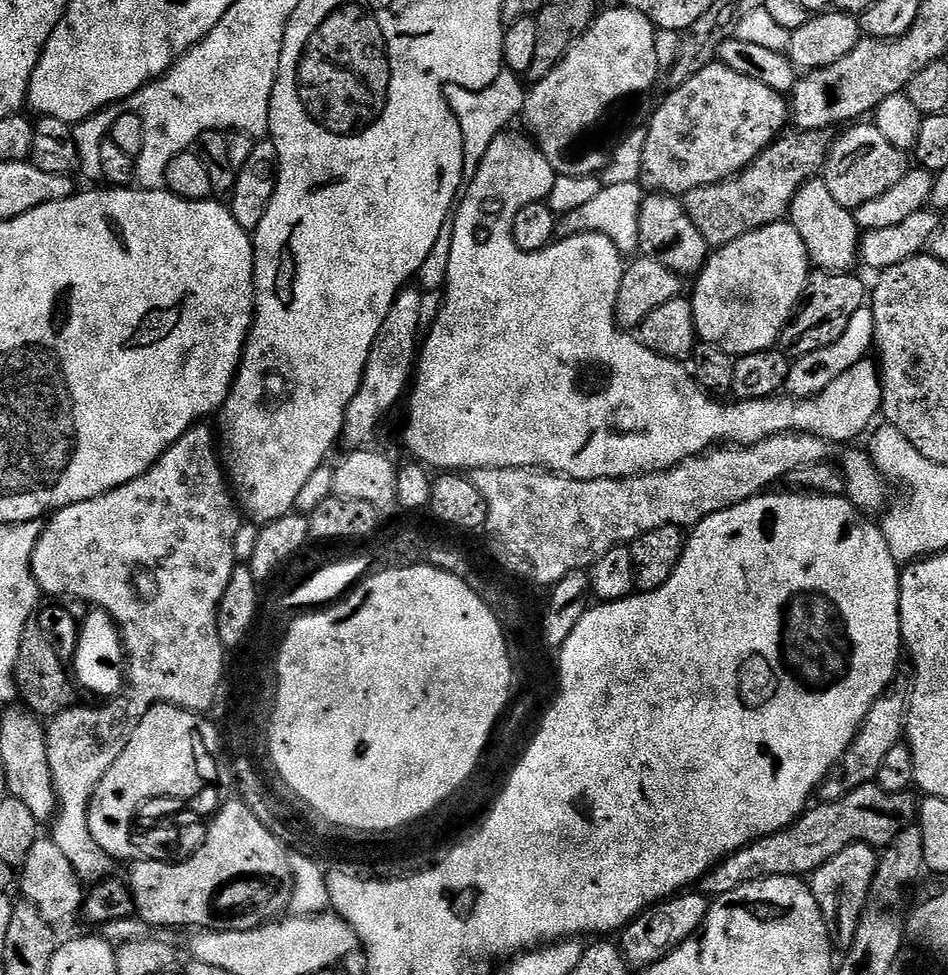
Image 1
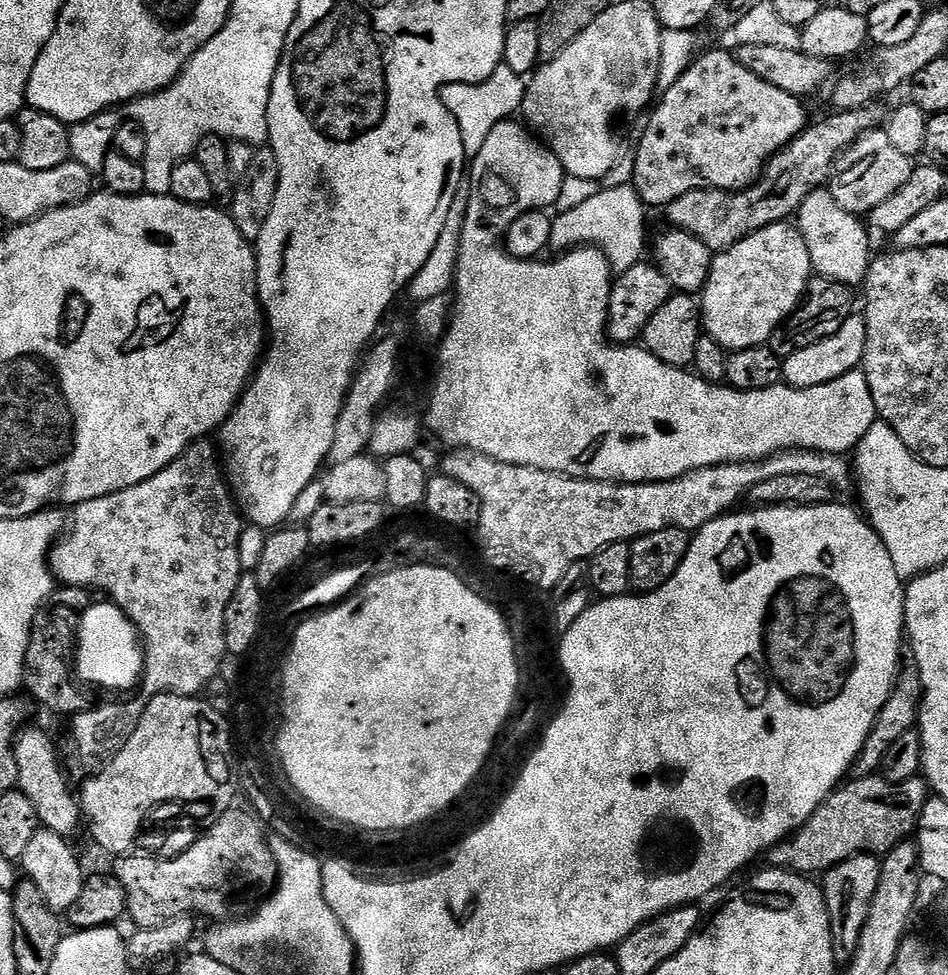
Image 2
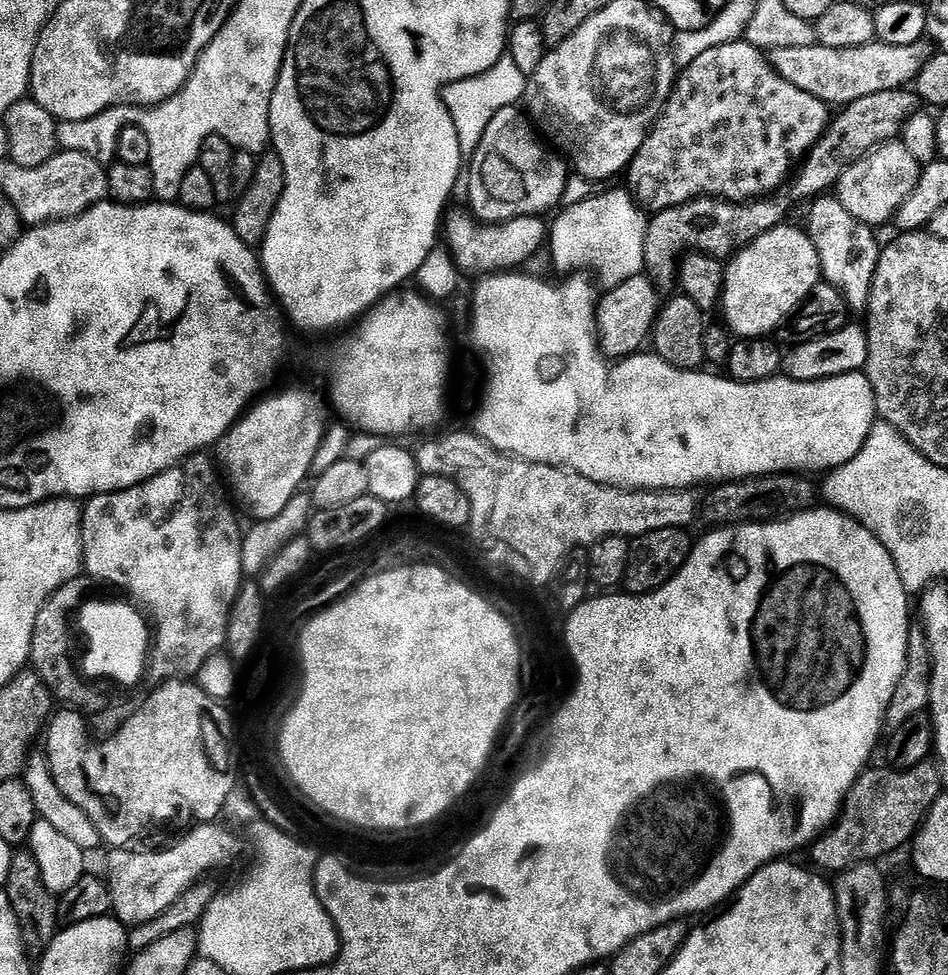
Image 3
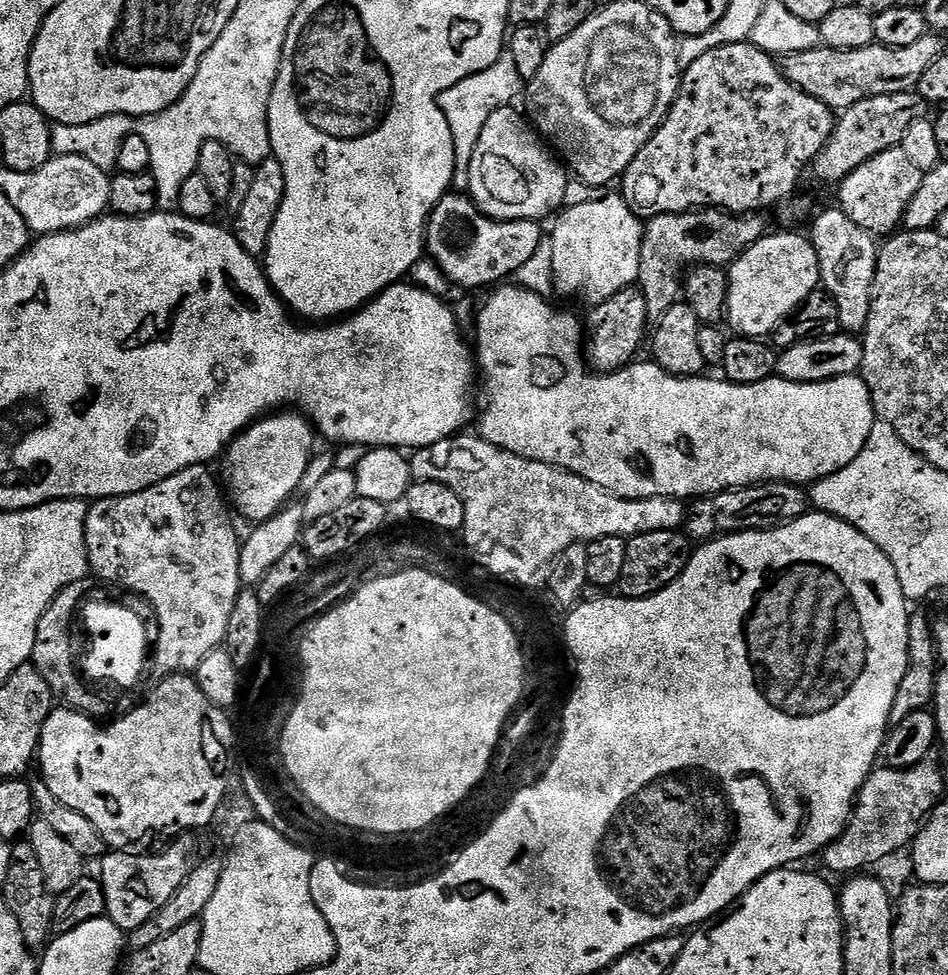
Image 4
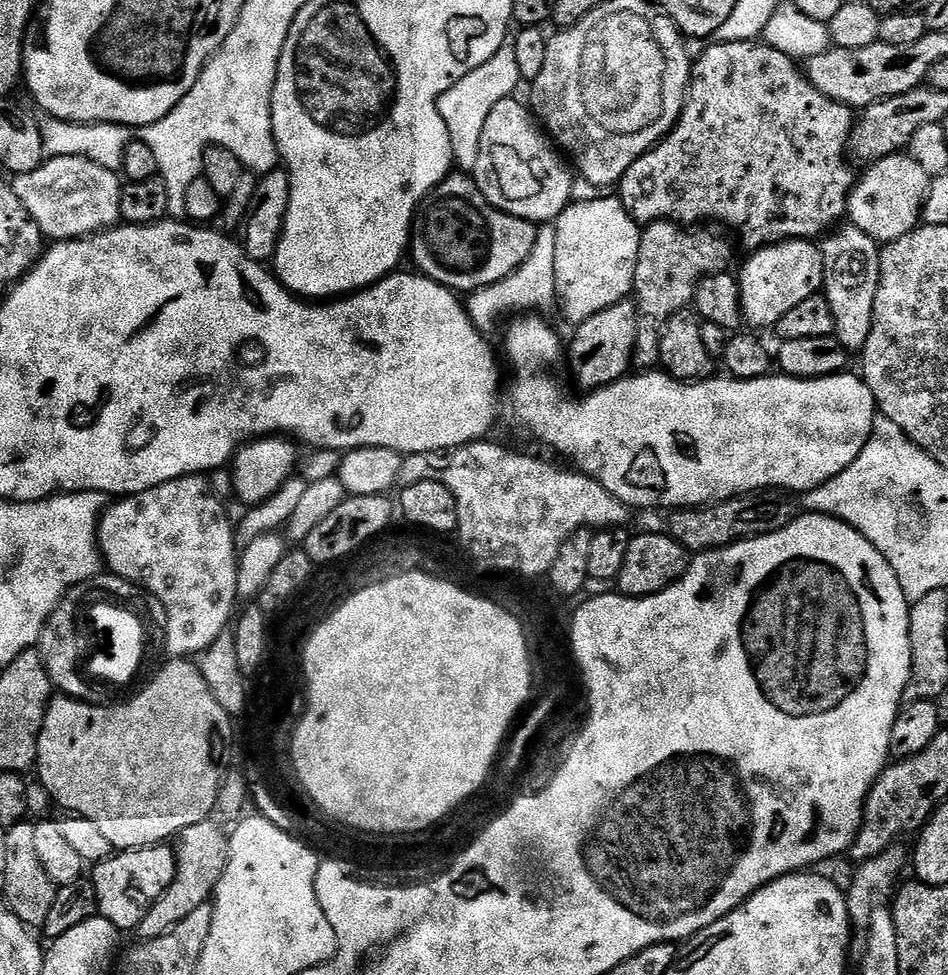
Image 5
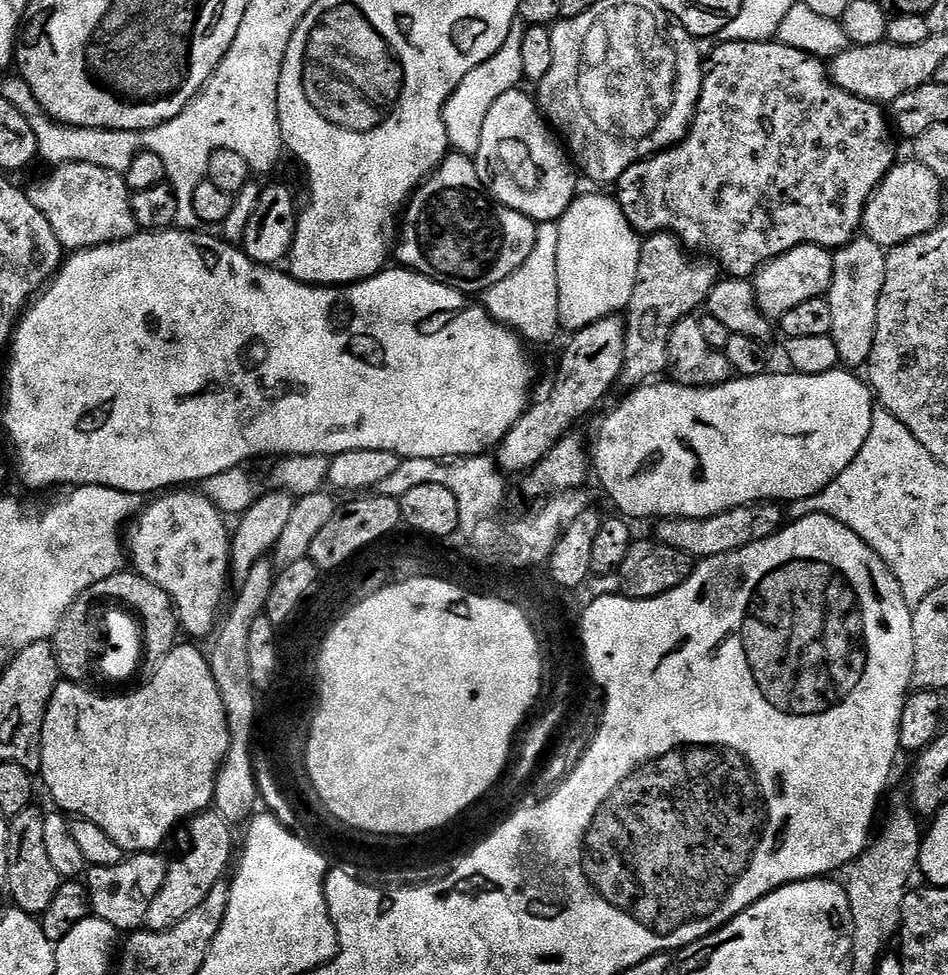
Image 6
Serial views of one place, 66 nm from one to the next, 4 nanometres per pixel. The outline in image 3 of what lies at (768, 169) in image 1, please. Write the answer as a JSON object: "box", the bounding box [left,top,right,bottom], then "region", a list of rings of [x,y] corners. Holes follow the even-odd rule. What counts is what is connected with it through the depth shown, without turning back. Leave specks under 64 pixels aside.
{"box":[644,88,917,289],"region":[[[899,88],[898,90],[886,90],[882,94],[870,94],[866,98],[858,98],[858,102],[850,102],[839,109],[840,112],[831,117],[828,128],[824,136],[817,142],[808,155],[804,157],[791,181],[792,189],[777,191],[763,198],[757,198],[747,202],[733,202],[719,198],[697,198],[686,202],[682,206],[670,206],[670,210],[662,210],[655,213],[649,219],[646,230],[646,246],[644,247],[644,267],[649,280],[653,281],[657,289],[673,287],[674,277],[678,272],[678,259],[689,250],[703,252],[705,256],[717,258],[731,258],[737,252],[741,252],[747,244],[753,244],[762,234],[780,227],[789,219],[788,211],[792,208],[792,200],[805,200],[811,202],[835,189],[837,182],[842,178],[842,174],[856,160],[861,160],[867,152],[873,152],[879,144],[887,144],[889,140],[897,139],[903,133],[904,124],[917,112],[917,108],[912,105],[912,99],[916,97],[915,91]]]}

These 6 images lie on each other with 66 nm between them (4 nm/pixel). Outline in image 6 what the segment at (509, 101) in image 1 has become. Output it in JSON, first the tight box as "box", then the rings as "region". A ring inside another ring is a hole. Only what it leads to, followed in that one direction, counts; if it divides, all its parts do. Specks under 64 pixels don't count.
{"box":[444,19,525,157],"region":[[[521,19],[510,26],[510,34],[506,34],[506,42],[482,66],[470,70],[466,78],[454,90],[454,94],[444,107],[444,125],[448,142],[453,153],[461,156],[475,157],[482,142],[482,126],[486,123],[486,114],[490,114],[490,106],[502,98],[511,88],[517,87],[524,80],[522,74],[522,38],[524,37],[525,23]]]}

